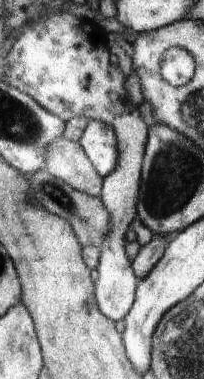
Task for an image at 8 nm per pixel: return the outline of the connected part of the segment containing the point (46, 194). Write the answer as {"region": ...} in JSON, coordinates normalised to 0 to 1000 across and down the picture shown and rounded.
{"region":[[[216,443],[186,454],[127,456],[123,464],[127,478],[147,480],[147,530],[206,551],[240,554],[250,565],[338,583],[397,646],[451,646],[480,654],[554,609],[554,580],[495,520],[451,520],[392,501],[368,501],[358,491],[284,475]]]}

